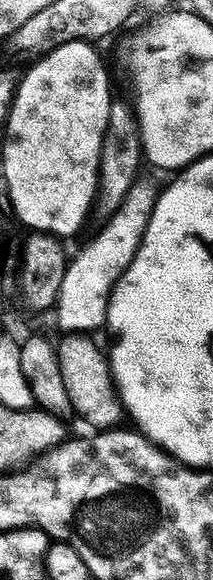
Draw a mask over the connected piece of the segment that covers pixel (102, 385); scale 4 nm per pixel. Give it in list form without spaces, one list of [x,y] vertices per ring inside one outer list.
[[[69,332],[64,335],[62,342],[56,343],[59,372],[63,372],[63,384],[67,388],[67,396],[73,405],[73,413],[85,422],[94,422],[97,428],[113,428],[123,418],[123,407],[117,396],[117,387],[113,385],[113,371],[109,368],[109,360],[104,349],[100,350],[92,342],[90,335],[85,332]]]

